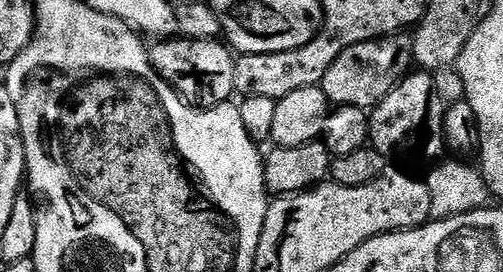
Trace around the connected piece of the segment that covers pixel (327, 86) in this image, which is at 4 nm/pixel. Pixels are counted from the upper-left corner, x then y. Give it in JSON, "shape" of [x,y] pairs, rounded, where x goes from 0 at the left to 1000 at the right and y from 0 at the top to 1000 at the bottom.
{"shape":[[[819,129],[761,132],[755,147],[714,154],[682,184],[682,199],[658,228],[650,272],[642,272],[634,320],[656,386],[740,404],[791,301],[805,290],[819,235]]]}

